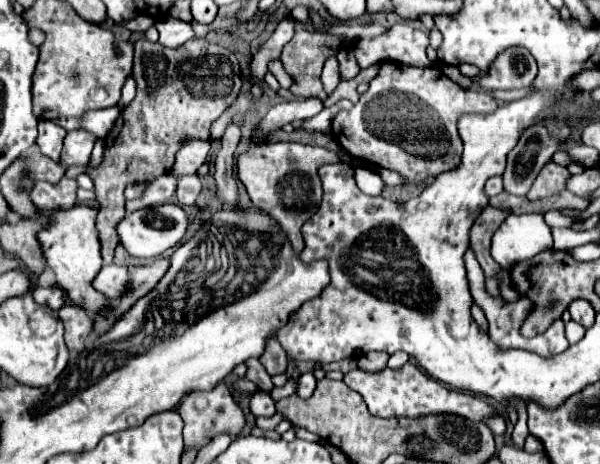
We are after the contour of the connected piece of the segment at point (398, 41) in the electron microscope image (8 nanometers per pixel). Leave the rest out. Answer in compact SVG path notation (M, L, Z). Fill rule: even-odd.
M404 23L394 25L388 33L380 37L360 39L356 43L354 57L360 69L366 69L372 63L378 63L380 59L396 59L398 63L430 67L434 63L426 57L426 47L428 47L428 33Z

